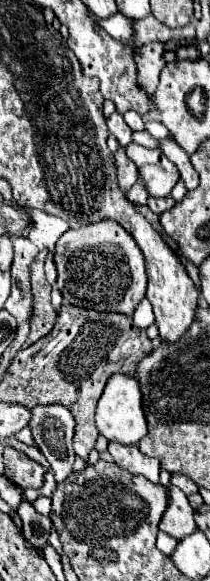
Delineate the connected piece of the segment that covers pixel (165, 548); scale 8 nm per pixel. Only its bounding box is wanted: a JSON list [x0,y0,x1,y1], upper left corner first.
[157,531,177,555]

